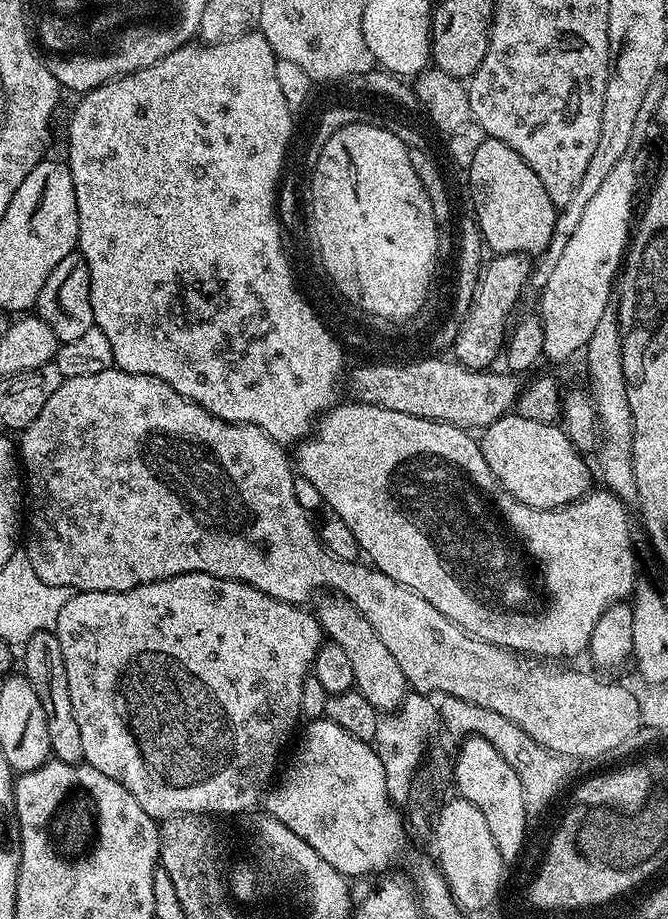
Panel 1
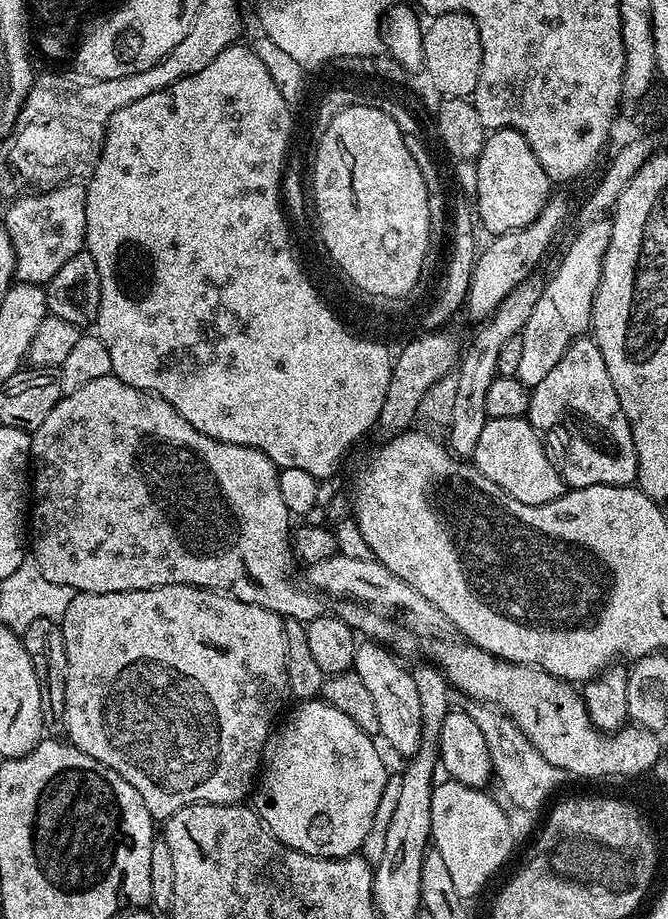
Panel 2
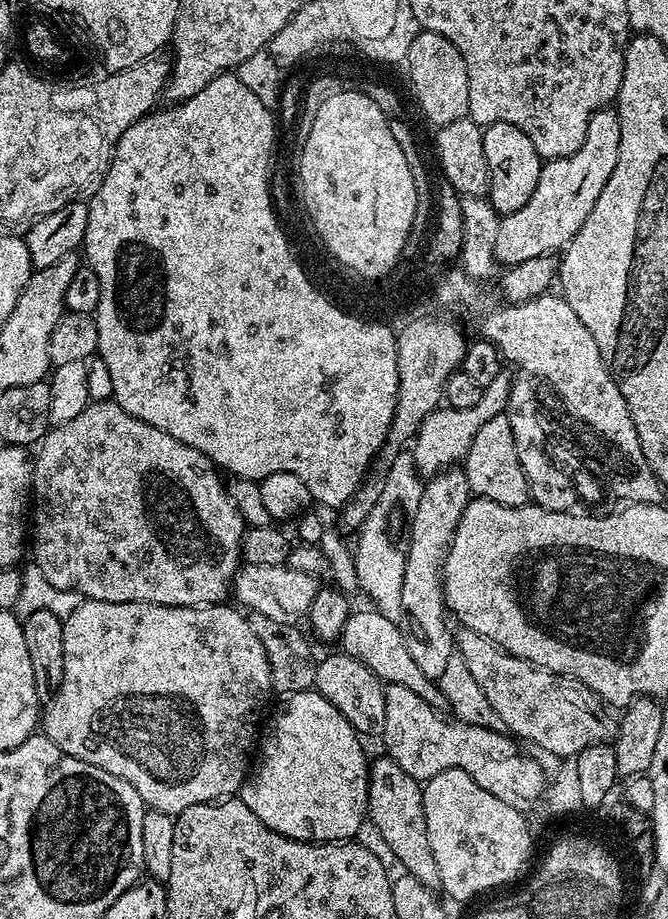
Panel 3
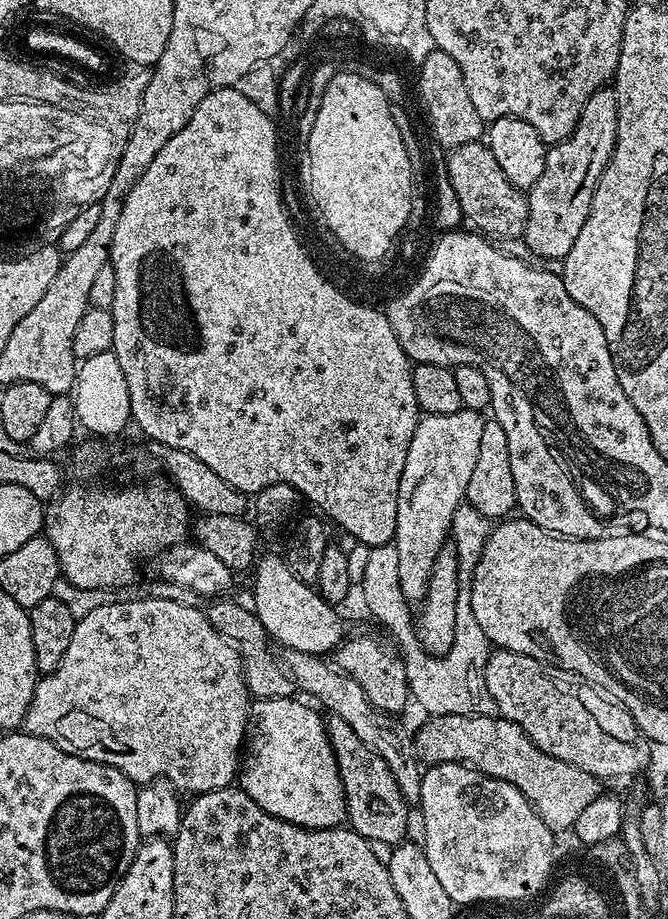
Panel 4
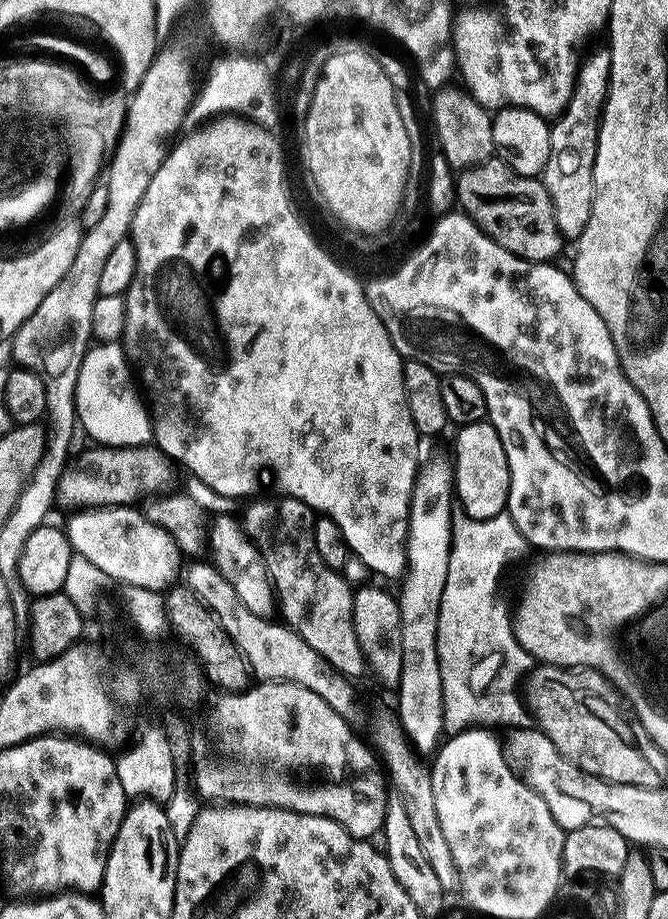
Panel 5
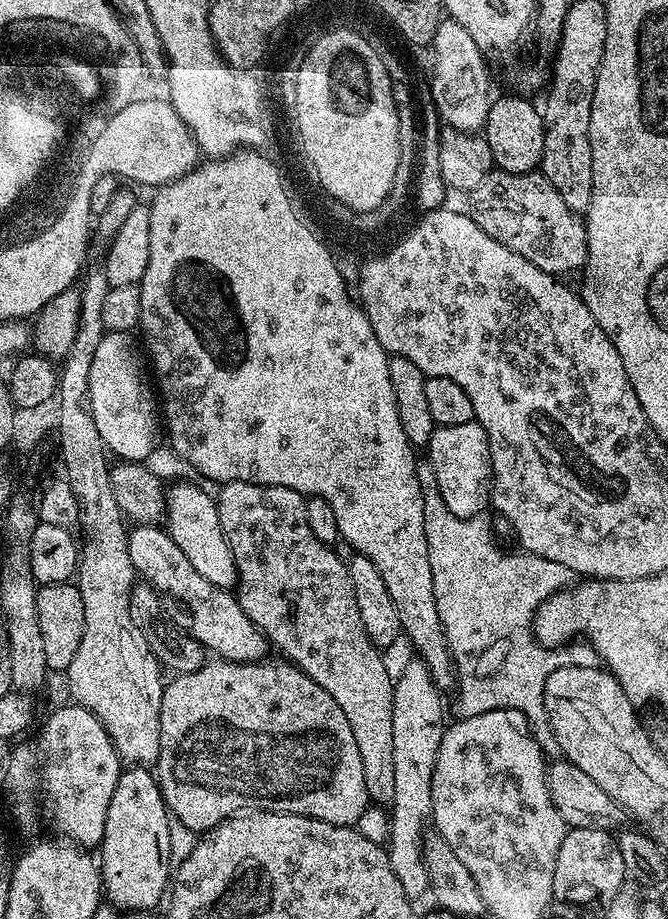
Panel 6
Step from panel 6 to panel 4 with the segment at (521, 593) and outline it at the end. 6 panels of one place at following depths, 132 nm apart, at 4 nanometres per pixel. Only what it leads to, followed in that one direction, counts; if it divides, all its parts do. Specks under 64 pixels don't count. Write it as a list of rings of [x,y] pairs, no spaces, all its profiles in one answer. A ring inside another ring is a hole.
[[[467,502],[460,504],[458,510],[454,510],[454,518],[450,529],[450,544],[456,550],[456,561],[460,567],[461,586],[458,590],[458,602],[454,610],[454,644],[450,646],[450,650],[446,650],[444,656],[429,656],[428,664],[424,664],[424,660],[420,660],[420,664],[404,664],[406,670],[406,678],[408,679],[408,691],[411,699],[414,700],[420,696],[419,700],[424,700],[423,711],[429,717],[439,716],[450,712],[462,712],[462,706],[468,704],[468,676],[466,672],[472,672],[472,662],[482,660],[482,654],[490,654],[490,645],[486,634],[482,634],[482,626],[478,626],[478,618],[474,618],[474,610],[472,609],[472,589],[468,587],[472,582],[472,572],[478,566],[480,555],[484,549],[486,538],[492,533],[494,527],[493,521],[487,516],[478,514],[478,510],[473,504]]]

